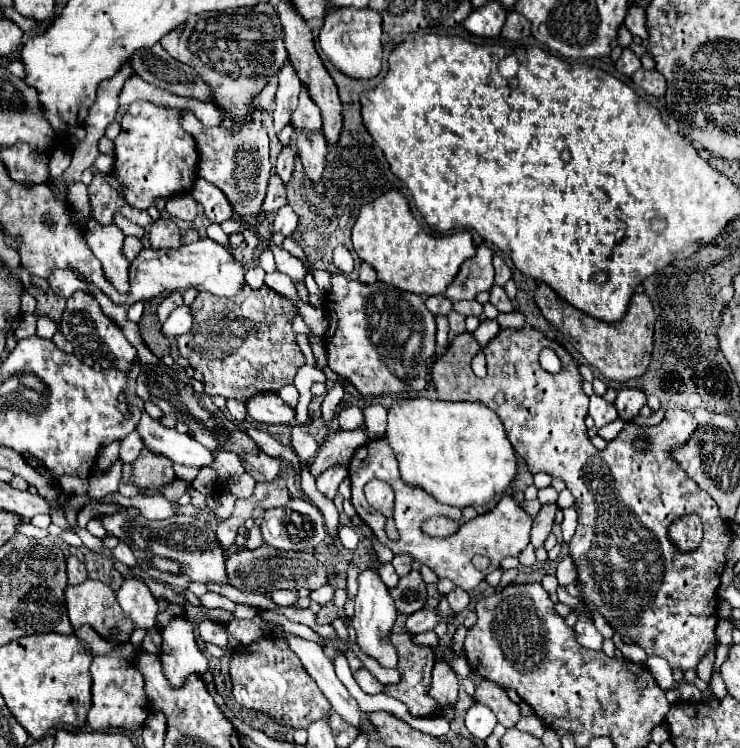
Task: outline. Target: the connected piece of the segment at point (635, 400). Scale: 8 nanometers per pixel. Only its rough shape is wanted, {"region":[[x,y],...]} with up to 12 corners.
{"region":[[642,389],[618,391],[614,405],[624,421],[646,405]]}

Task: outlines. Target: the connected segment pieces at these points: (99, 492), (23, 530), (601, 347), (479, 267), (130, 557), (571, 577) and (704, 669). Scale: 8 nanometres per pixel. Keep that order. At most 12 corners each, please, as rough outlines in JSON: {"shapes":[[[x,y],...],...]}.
{"shapes":[[[118,457],[106,475],[90,477],[88,495],[100,499],[116,493],[122,477]],[[20,523],[17,531],[31,539],[48,536],[47,529],[31,523]],[[540,283],[542,315],[610,381],[642,375],[654,309],[634,293],[616,323]],[[480,245],[462,263],[444,297],[476,299],[494,281],[492,251]],[[126,543],[114,547],[114,557],[126,567],[136,567],[136,557]],[[568,557],[556,567],[560,585],[576,581],[574,561]],[[714,651],[698,665],[698,679],[708,683],[714,665]]]}

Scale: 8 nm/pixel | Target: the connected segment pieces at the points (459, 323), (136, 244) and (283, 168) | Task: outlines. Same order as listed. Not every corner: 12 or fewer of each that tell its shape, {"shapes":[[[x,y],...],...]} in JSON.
{"shapes":[[[456,311],[448,315],[450,337],[466,331],[462,313]],[[136,237],[124,239],[122,253],[128,263],[140,255],[142,243]],[[284,147],[276,161],[276,175],[288,183],[294,171],[292,147]]]}

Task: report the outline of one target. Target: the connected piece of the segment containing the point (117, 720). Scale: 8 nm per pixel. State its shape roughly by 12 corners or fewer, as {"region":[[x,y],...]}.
{"region":[[132,661],[90,665],[94,731],[138,731],[150,711]]}

